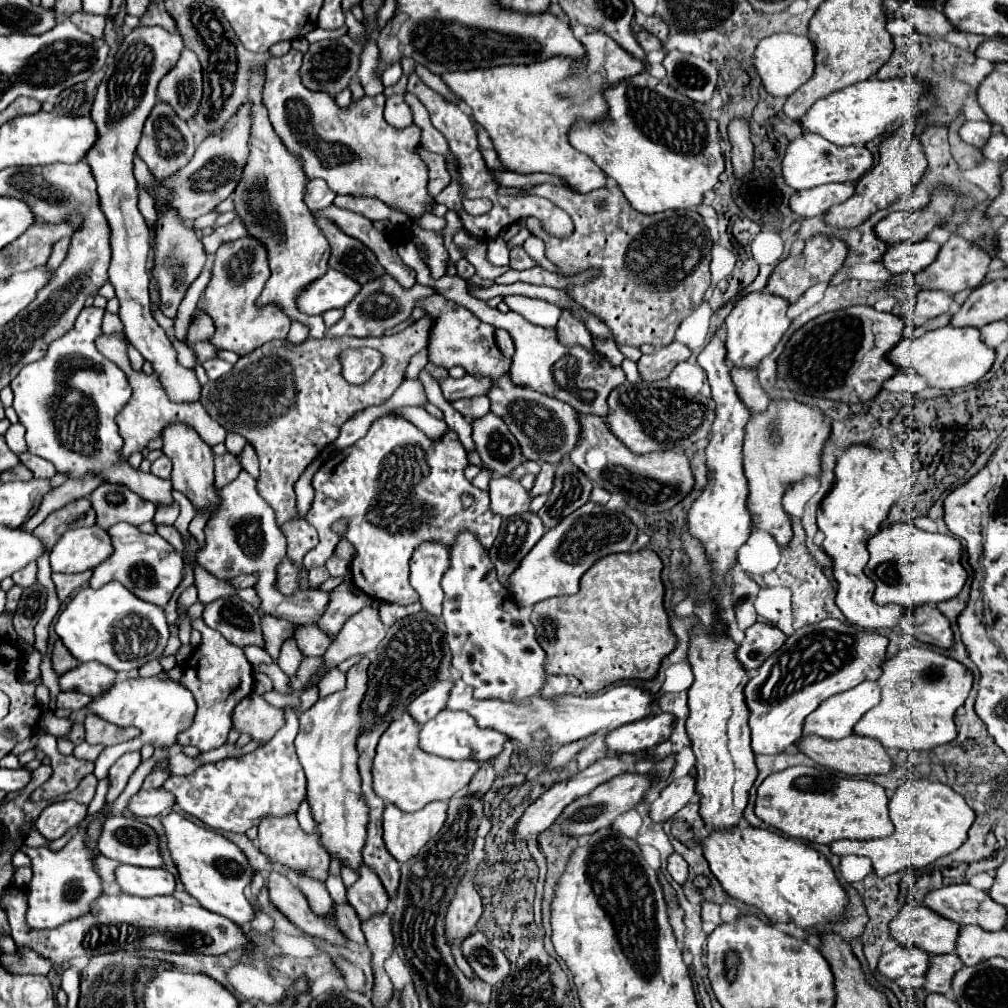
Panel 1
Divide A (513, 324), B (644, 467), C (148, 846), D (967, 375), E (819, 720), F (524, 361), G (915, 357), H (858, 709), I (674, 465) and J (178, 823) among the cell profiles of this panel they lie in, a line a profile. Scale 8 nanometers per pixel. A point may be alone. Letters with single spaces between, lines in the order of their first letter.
A F
B I
C
D G
E H
J

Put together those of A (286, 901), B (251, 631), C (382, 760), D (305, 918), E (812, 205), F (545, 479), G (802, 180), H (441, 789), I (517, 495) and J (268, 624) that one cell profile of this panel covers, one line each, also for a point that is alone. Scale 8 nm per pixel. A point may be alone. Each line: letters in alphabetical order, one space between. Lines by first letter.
A D
B
C H
E
F
G
I
J

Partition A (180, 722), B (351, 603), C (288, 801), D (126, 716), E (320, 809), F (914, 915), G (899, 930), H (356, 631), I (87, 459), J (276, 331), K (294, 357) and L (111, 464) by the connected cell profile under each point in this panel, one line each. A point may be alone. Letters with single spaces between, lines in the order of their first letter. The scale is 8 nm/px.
A D
B
C
E
F G
H
I L
J
K

